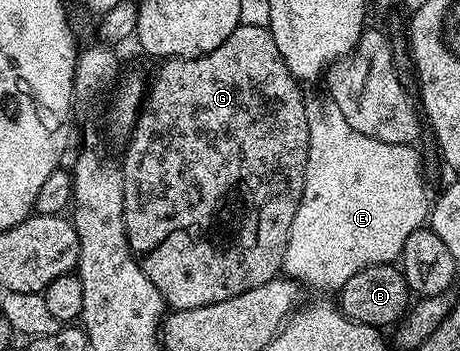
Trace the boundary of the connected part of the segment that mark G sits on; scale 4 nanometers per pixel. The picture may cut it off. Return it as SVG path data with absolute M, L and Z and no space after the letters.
M239 23L236 31L232 31L232 35L228 35L228 39L224 39L224 43L220 43L220 47L216 47L216 51L212 51L208 55L200 55L199 57L171 57L163 60L159 65L162 66L159 67L154 81L152 77L152 80L149 82L148 92L138 114L138 122L135 123L134 129L125 142L125 145L127 144L126 154L120 157L120 168L122 170L122 178L124 179L124 227L126 228L126 238L130 244L130 252L137 257L138 265L144 271L144 275L148 275L148 279L152 279L152 287L156 287L156 291L160 291L160 295L166 300L167 306L171 310L208 307L208 303L224 303L224 299L232 299L232 295L240 295L252 287L260 287L260 283L268 283L273 277L279 276L282 273L284 251L288 247L288 235L292 231L292 219L296 219L296 211L300 207L302 188L304 187L306 168L308 167L310 113L308 108L306 109L305 99L302 98L303 86L294 78L292 71L288 71L288 67L284 63L284 55L280 55L280 47L276 47L276 39L272 39L269 28L264 26L248 26Z

